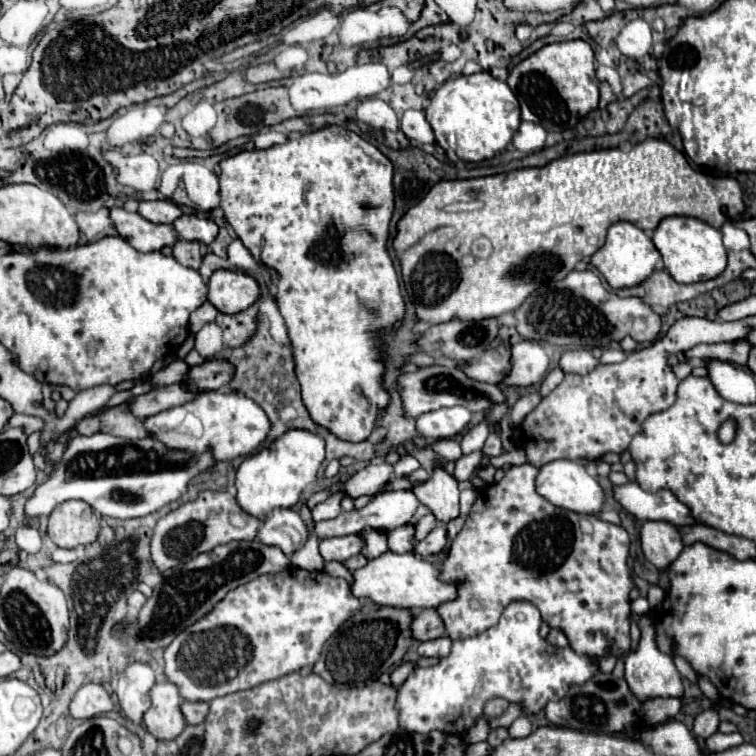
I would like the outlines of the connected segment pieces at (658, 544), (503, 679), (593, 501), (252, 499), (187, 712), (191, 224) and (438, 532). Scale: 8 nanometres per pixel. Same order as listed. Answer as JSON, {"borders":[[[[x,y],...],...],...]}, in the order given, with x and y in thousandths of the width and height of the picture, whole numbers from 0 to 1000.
{"borders":[[[[865,688],[852,690],[847,701],[847,720],[854,741],[862,743],[870,754],[881,754],[905,725],[902,706],[892,693]]],[[[680,794],[669,802],[656,828],[632,841],[601,847],[595,868],[582,870],[582,876],[574,881],[550,884],[526,913],[524,934],[529,939],[529,963],[553,971],[563,971],[569,966],[582,966],[587,971],[614,971],[630,958],[632,950],[640,947],[640,931],[651,923],[669,923],[672,929],[688,931],[693,947],[712,944],[728,926],[743,926],[757,905],[772,905],[772,899],[780,899],[794,889],[786,868],[762,865],[757,857],[738,857],[717,844],[714,825],[714,807],[704,796]]],[[[733,608],[717,616],[709,630],[709,648],[714,656],[728,661],[730,667],[765,680],[791,680],[799,669],[799,648],[794,638],[778,627],[775,616],[759,608]]],[[[381,569],[376,577],[362,582],[354,593],[344,595],[339,603],[331,603],[317,614],[312,624],[312,648],[315,648],[312,661],[323,677],[339,683],[341,688],[349,688],[349,683],[354,683],[354,677],[360,677],[362,672],[389,672],[392,667],[397,667],[399,648],[418,635],[426,611],[429,611],[429,582],[423,577],[405,569]]],[[[241,929],[241,944],[246,950],[249,958],[265,958],[270,955],[272,944],[275,944],[275,929]]],[[[259,283],[238,286],[228,299],[241,317],[259,317],[270,323],[278,323],[288,310],[288,299],[278,288],[267,288]]],[[[574,698],[561,714],[556,714],[550,722],[548,722],[548,733],[550,735],[571,735],[571,733],[579,733],[590,720],[590,698]]]]}

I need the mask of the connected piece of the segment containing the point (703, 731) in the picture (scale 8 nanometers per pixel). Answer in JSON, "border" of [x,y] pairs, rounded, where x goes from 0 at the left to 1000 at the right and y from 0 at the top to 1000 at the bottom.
{"border":[[[937,937],[931,942],[926,942],[918,952],[918,971],[926,976],[937,976],[939,971],[944,971],[950,966],[952,958],[952,947],[944,937]]]}

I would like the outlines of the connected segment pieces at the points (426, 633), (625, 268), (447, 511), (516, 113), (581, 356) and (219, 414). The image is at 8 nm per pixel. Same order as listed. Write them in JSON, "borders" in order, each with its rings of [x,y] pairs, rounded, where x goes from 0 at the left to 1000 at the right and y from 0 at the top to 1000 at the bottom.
{"borders":[[[[563,804],[563,807],[553,810],[550,820],[545,823],[545,839],[553,849],[563,849],[571,844],[590,841],[590,831],[587,831],[587,823],[585,823],[579,807]]],[[[815,294],[804,302],[799,325],[783,339],[783,352],[794,357],[794,362],[804,370],[810,381],[820,384],[849,376],[865,360],[870,344],[873,344],[873,333],[868,331],[865,320],[852,310],[852,304],[841,302],[833,294]]],[[[574,611],[574,627],[561,640],[550,640],[542,648],[585,690],[593,690],[608,680],[608,669],[606,669],[608,648],[603,632],[595,630],[582,616],[582,611]]],[[[630,95],[624,101],[590,106],[569,130],[563,159],[569,161],[582,193],[590,196],[593,190],[601,196],[608,212],[638,214],[653,209],[675,190],[688,167],[688,138],[669,108],[656,106],[648,95]]],[[[751,463],[741,474],[741,487],[749,495],[778,495],[794,481],[778,463]]],[[[286,516],[262,521],[259,529],[246,532],[243,537],[233,537],[206,550],[196,550],[190,563],[196,571],[201,571],[204,579],[209,579],[225,593],[251,598],[270,598],[280,593],[286,608],[307,608],[315,603],[333,601],[352,582],[360,558],[333,526],[315,519]]]]}

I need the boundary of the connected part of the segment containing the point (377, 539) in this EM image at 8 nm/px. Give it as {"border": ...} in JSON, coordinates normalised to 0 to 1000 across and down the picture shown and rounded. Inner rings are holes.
{"border":[[[484,698],[484,701],[479,701],[476,706],[479,706],[481,714],[484,714],[484,725],[479,728],[479,733],[481,733],[487,741],[500,738],[503,733],[508,733],[508,730],[513,728],[513,722],[511,722],[511,709],[500,706],[497,701]]]}

